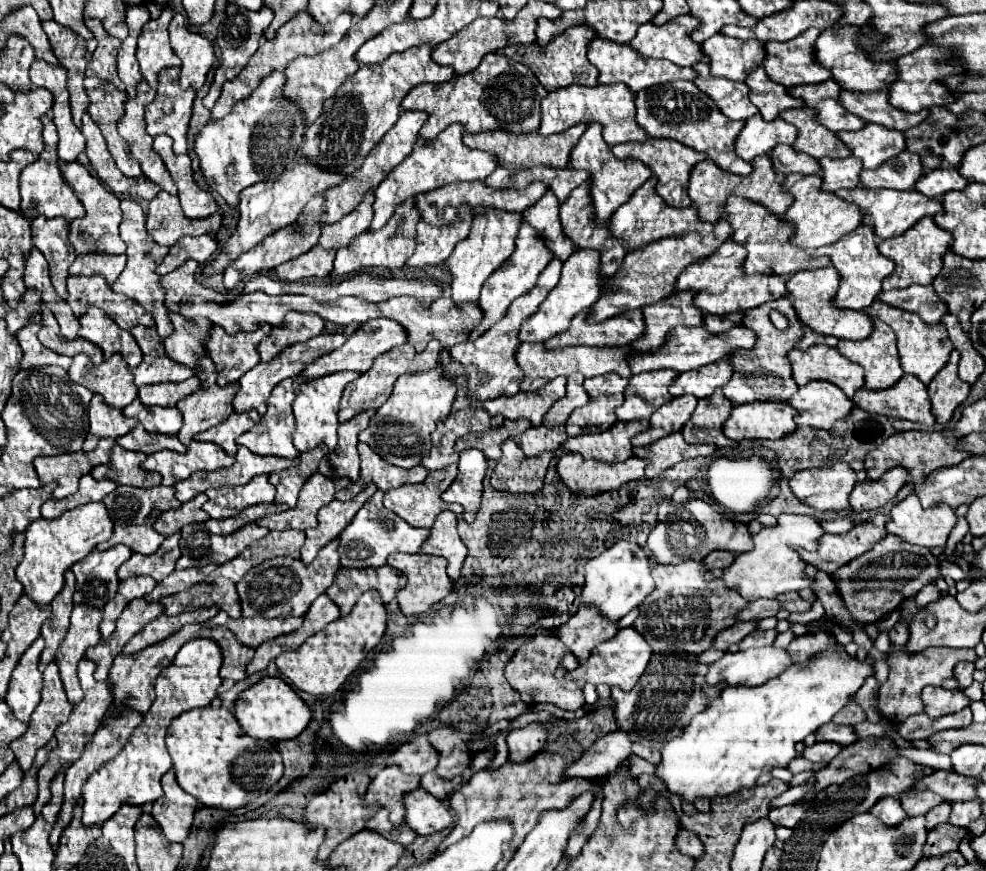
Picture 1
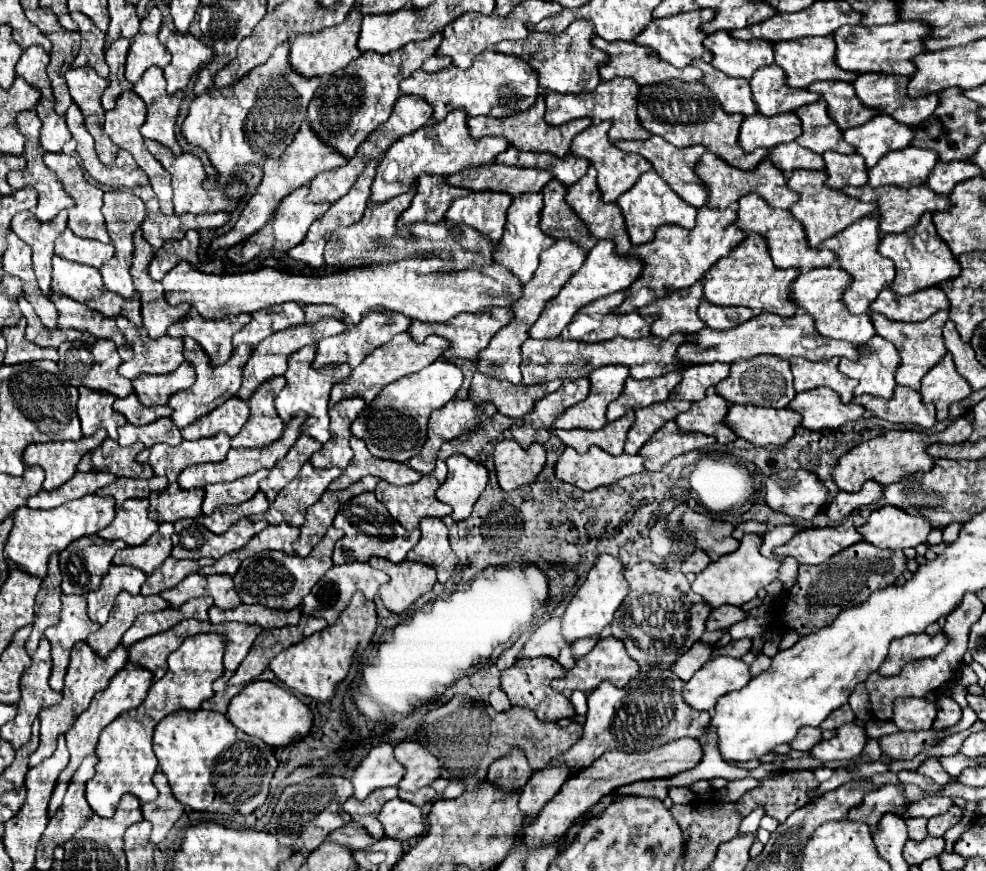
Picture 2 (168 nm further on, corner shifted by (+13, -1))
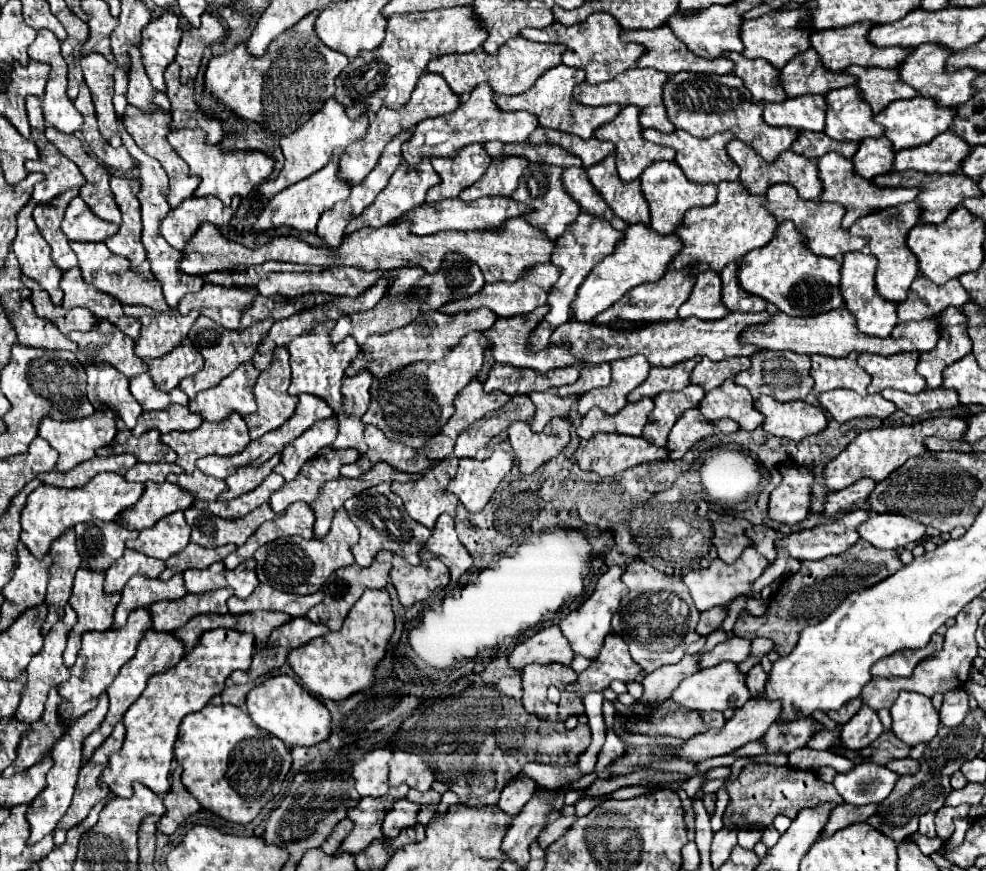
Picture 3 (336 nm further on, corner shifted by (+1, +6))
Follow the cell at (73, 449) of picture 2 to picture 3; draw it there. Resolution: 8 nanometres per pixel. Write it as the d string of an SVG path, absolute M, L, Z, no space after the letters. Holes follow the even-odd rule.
M110 409L104 413L96 411L92 417L86 417L84 421L54 421L46 417L40 423L40 431L38 431L38 437L48 441L50 447L54 447L60 453L60 459L56 463L56 471L60 473L66 473L72 467L92 459L96 449L108 445L114 439L114 435L116 435L116 415Z

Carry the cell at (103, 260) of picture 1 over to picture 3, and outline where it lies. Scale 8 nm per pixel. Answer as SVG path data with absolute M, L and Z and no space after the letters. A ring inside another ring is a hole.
M74 197L66 209L62 231L70 241L96 243L96 241L106 241L108 237L114 237L118 233L118 227L92 215L88 205L80 197Z

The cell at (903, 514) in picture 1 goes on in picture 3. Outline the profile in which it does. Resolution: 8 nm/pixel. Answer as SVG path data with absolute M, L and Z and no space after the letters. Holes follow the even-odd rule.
M870 513L858 527L862 539L880 549L902 549L926 535L926 525L898 513Z

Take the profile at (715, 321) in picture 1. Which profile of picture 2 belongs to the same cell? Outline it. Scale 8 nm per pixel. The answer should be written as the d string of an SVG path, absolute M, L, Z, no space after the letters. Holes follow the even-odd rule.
M702 300L698 314L702 322L712 328L712 330L728 330L734 328L736 324L742 324L744 320L750 320L754 312L744 306L716 306L710 304L708 300Z

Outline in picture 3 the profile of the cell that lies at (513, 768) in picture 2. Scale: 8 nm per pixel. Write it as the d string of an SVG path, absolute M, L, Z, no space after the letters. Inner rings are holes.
M516 777L508 781L500 793L500 809L508 815L518 815L520 809L526 805L526 801L534 795L536 783L530 777Z

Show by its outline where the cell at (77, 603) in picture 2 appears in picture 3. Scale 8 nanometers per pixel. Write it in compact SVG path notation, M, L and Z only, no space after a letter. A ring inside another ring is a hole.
M78 569L76 571L76 579L74 579L74 587L72 587L72 597L70 597L70 605L78 615L76 625L72 627L72 631L68 633L68 647L64 651L64 665L70 669L76 661L76 655L80 651L80 637L86 631L106 631L112 627L114 621L114 609L120 601L120 595L106 595L104 593L104 575L102 573L92 573L86 569Z

